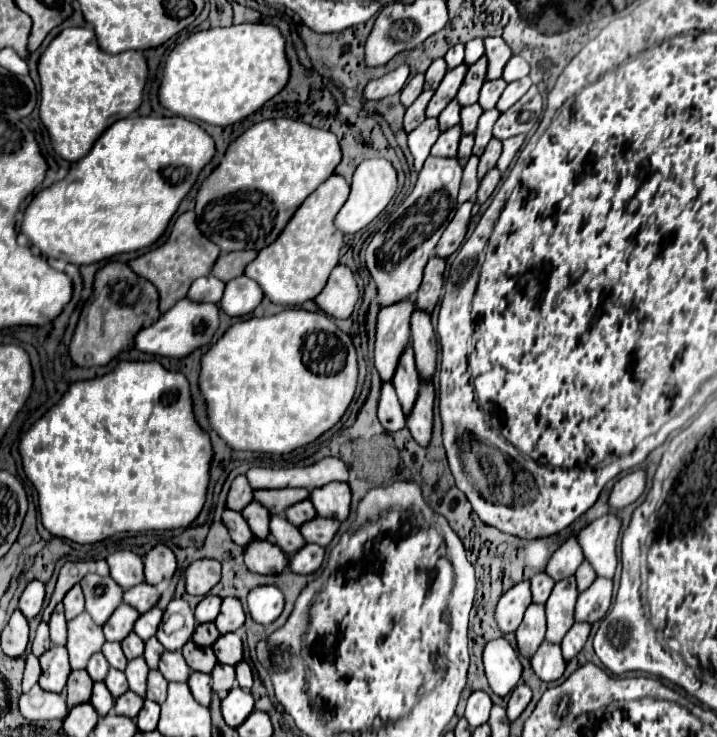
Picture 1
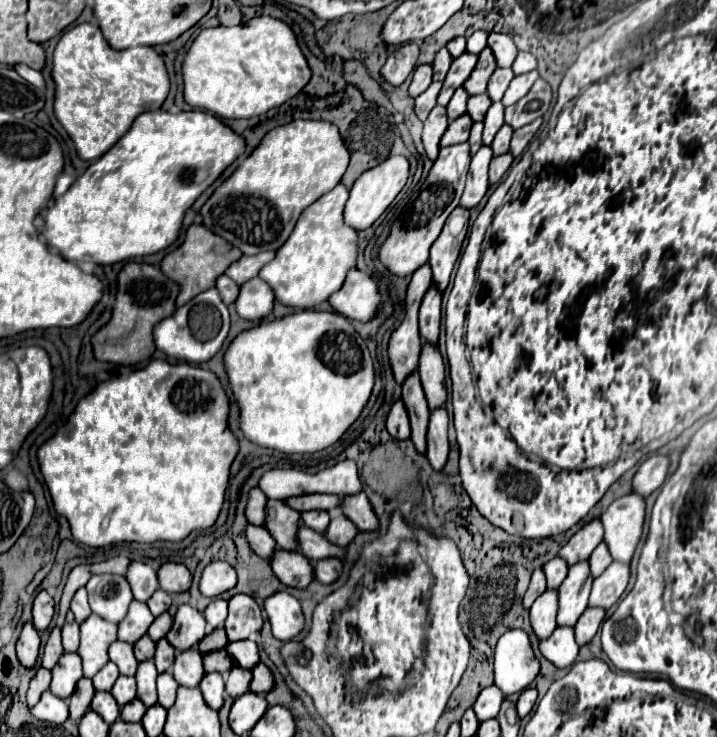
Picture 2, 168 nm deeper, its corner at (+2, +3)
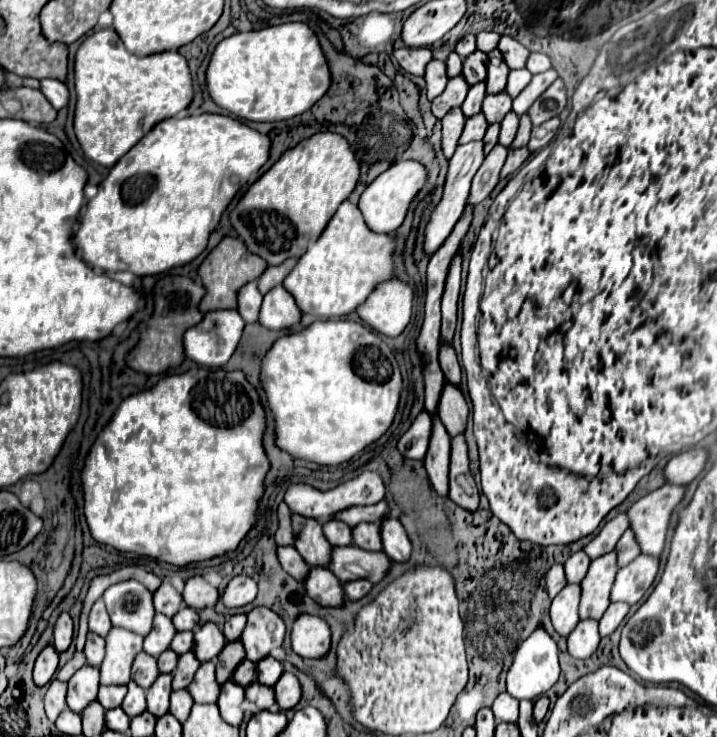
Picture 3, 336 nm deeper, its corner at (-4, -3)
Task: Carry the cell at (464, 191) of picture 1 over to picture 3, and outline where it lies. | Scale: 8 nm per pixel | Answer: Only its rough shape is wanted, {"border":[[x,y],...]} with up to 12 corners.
{"border":[[496,145],[474,175],[468,203],[484,201],[500,179],[508,149]]}

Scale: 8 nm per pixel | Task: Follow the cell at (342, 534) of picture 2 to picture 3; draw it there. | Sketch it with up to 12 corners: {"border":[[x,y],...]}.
{"border":[[380,523],[354,527],[354,545],[382,551]]}

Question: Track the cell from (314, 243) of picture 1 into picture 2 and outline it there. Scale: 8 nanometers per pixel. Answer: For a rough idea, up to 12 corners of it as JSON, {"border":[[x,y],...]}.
{"border":[[338,183],[308,205],[258,277],[312,309],[356,265]]}

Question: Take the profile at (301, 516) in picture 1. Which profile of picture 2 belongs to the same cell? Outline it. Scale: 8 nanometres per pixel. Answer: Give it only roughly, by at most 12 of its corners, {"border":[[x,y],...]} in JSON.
{"border":[[302,511],[300,521],[324,533],[330,517],[326,511]]}

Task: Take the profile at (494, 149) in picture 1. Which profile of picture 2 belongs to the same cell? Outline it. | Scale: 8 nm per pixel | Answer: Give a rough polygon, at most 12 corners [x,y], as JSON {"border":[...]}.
{"border":[[502,125],[492,141],[494,157],[508,153],[512,127]]}

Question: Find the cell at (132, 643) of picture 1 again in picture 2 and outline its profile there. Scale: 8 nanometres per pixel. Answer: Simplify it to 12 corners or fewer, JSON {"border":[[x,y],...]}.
{"border":[[148,635],[134,643],[136,659],[150,661],[154,643]]}

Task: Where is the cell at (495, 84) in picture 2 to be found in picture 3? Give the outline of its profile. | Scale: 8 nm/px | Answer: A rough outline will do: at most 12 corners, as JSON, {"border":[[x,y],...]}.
{"border":[[528,69],[508,75],[506,91],[516,97],[532,79]]}

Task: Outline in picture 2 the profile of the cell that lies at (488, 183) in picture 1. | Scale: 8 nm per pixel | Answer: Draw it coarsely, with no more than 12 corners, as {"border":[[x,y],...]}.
{"border":[[498,155],[490,163],[490,185],[498,183],[514,157]]}

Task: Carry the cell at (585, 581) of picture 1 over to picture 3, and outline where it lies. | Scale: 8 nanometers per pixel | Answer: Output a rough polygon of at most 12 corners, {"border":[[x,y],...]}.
{"border":[[626,531],[614,551],[624,567],[640,555],[634,531]]}

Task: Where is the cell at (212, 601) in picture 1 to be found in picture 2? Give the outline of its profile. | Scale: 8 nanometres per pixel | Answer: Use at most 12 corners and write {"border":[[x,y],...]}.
{"border":[[214,599],[204,609],[208,633],[224,625],[228,603]]}

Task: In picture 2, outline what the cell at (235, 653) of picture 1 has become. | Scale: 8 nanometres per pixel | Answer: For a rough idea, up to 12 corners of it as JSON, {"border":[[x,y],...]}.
{"border":[[230,641],[226,653],[252,669],[260,657],[254,641]]}

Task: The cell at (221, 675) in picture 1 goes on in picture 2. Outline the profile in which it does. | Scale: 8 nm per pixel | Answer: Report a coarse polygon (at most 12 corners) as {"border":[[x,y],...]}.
{"border":[[232,665],[226,675],[230,697],[246,693],[252,673]]}

